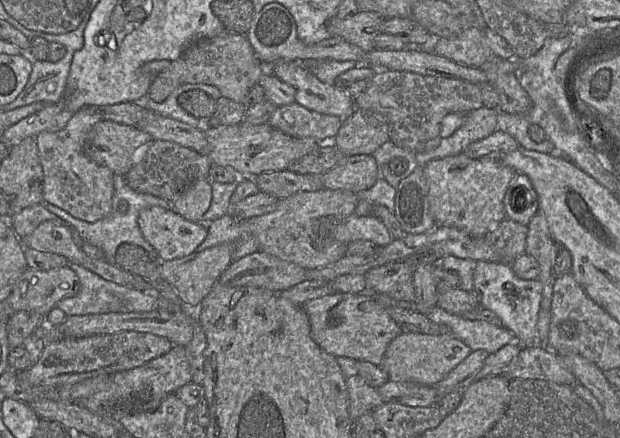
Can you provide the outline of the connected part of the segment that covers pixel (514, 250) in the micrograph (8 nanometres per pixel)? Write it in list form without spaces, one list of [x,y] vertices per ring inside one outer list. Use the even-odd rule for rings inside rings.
[[[505,218],[494,230],[490,231],[485,239],[497,250],[497,253],[504,259],[503,262],[495,263],[512,263],[526,250],[528,226],[521,225],[511,219]]]

